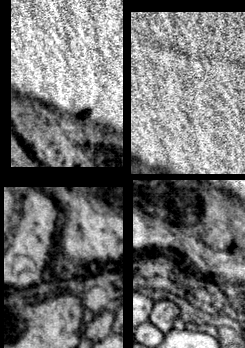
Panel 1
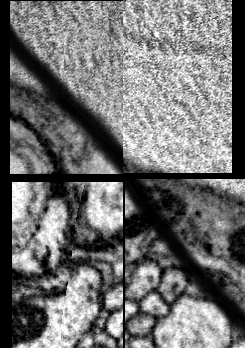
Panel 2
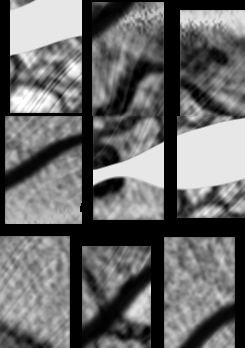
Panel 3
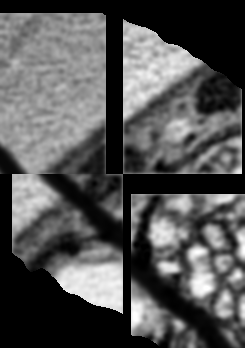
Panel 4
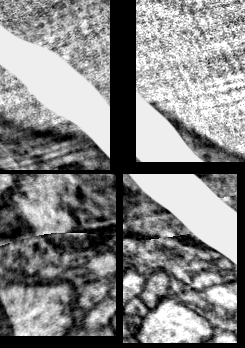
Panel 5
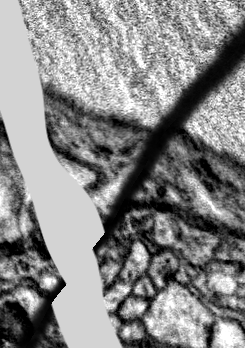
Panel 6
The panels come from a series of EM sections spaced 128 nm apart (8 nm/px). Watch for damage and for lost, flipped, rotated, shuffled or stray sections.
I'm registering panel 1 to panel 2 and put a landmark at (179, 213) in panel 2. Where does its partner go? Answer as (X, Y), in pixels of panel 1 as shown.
(203, 210)

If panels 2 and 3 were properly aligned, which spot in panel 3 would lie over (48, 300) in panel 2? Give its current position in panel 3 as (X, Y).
(117, 141)

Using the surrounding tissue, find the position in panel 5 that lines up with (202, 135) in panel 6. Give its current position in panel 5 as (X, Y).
(209, 132)

